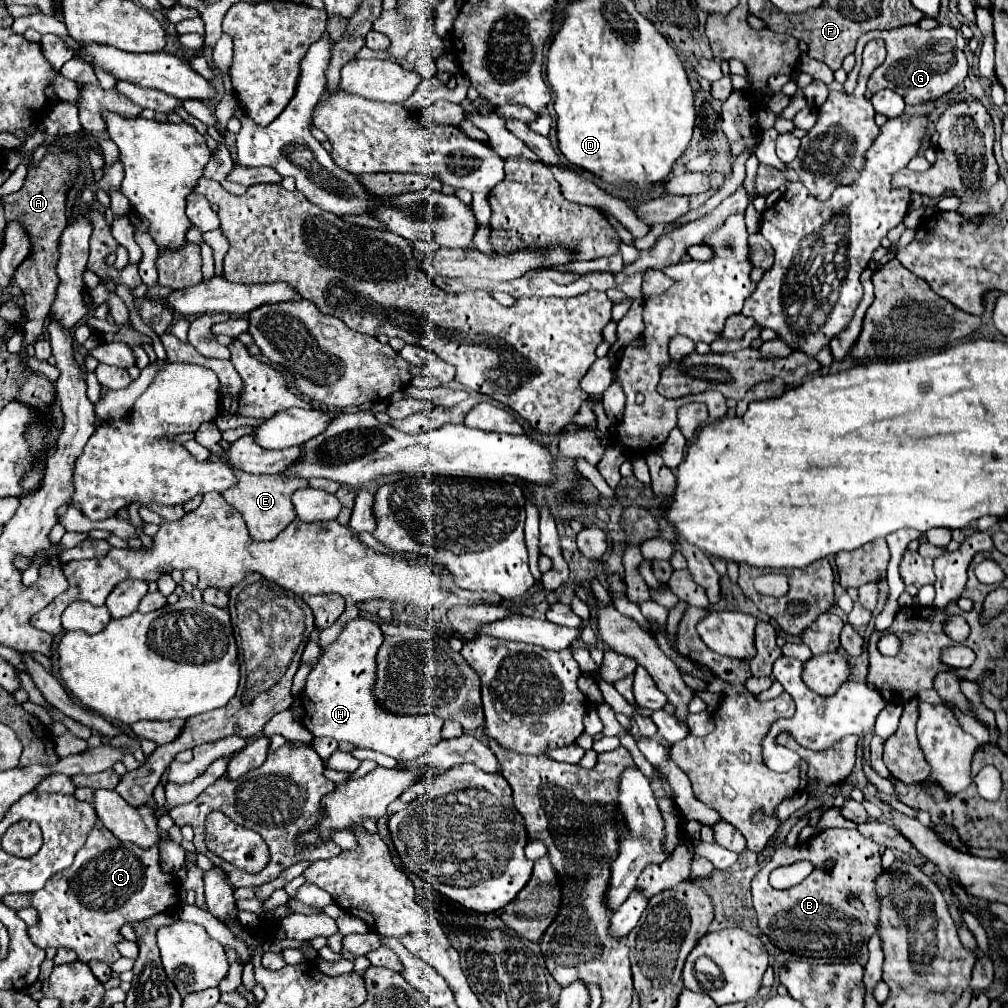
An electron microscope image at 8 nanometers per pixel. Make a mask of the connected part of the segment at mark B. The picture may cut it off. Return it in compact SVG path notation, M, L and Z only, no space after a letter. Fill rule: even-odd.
M826 829L812 835L804 845L796 845L794 849L782 843L776 847L772 859L752 879L752 899L758 913L758 925L782 951L812 959L840 957L858 961L868 953L866 943L876 931L880 919L880 899L876 893L878 875L882 875L880 847L872 839L860 835L856 829ZM794 861L810 861L814 865L814 871L800 885L784 891L774 889L768 883L770 873L776 867ZM826 861L834 861L828 871L822 869ZM848 893L860 897L864 911L850 907L846 899Z

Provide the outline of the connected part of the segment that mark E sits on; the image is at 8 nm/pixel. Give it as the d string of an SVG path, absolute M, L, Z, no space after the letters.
M236 471L238 475L238 485L232 487L230 491L224 491L222 497L244 517L250 537L256 541L270 541L274 539L288 523L296 519L296 511L292 505L292 493L298 489L306 489L308 481L306 479L284 479L282 475L250 475Z

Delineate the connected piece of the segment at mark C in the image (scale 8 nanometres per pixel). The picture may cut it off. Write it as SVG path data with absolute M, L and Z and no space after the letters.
M98 825L74 857L72 867L50 877L42 891L34 895L6 895L4 903L16 911L28 907L38 911L38 923L28 927L28 937L34 945L42 949L72 949L82 963L96 959L112 965L120 959L116 945L122 937L118 929L176 907L176 887L174 877L160 869L158 847L142 851L132 843L114 839L106 827Z

